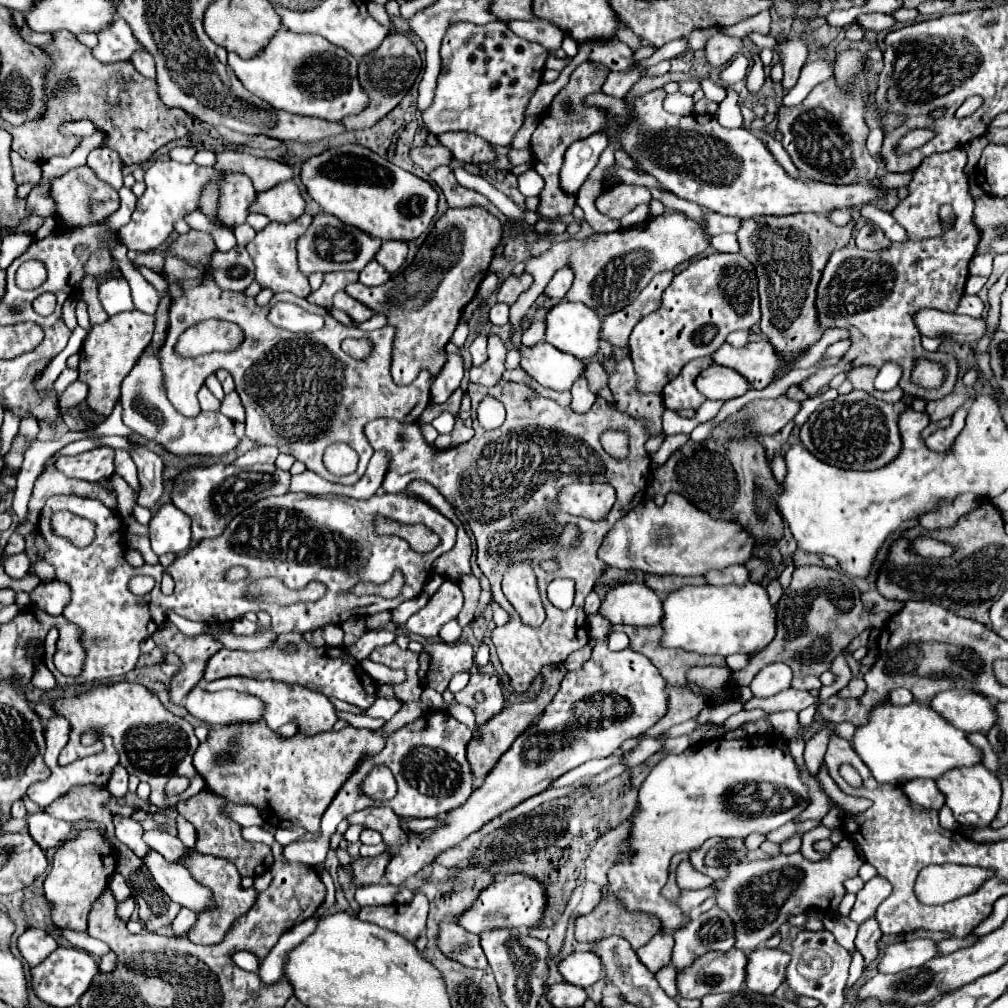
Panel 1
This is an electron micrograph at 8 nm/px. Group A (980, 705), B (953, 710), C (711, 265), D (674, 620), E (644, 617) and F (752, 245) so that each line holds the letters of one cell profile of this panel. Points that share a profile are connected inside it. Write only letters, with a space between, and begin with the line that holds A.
A B
C
D
E
F

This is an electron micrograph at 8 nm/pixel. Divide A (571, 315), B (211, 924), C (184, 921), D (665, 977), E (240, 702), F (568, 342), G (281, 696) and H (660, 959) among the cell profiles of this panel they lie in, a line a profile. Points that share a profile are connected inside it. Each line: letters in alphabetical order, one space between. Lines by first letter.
A F
B
C
D
E
G
H

